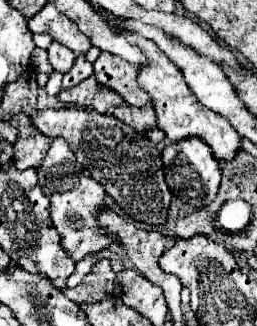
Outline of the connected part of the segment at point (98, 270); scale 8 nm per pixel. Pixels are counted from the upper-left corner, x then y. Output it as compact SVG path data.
M100 260L76 288L62 290L76 304L96 304L114 294L114 272L108 260Z

